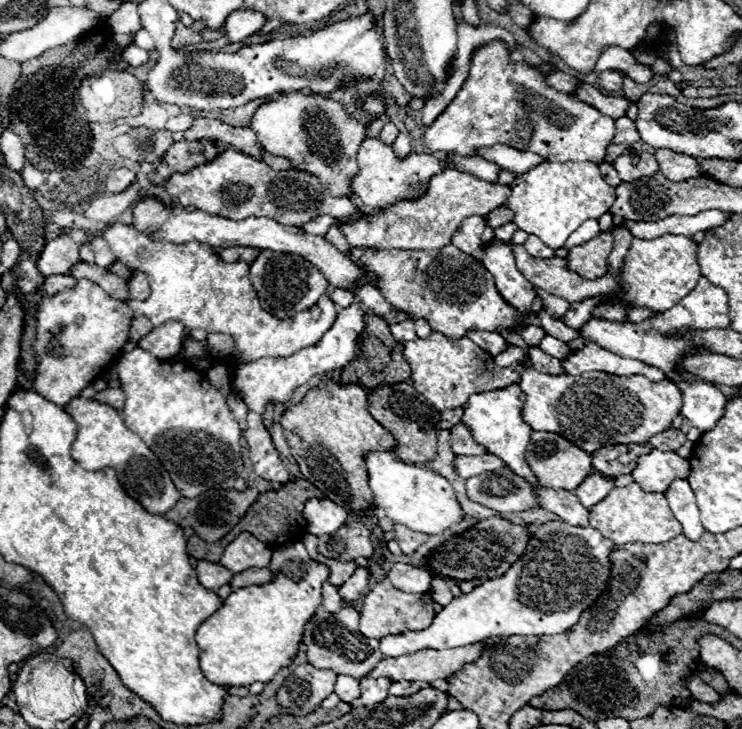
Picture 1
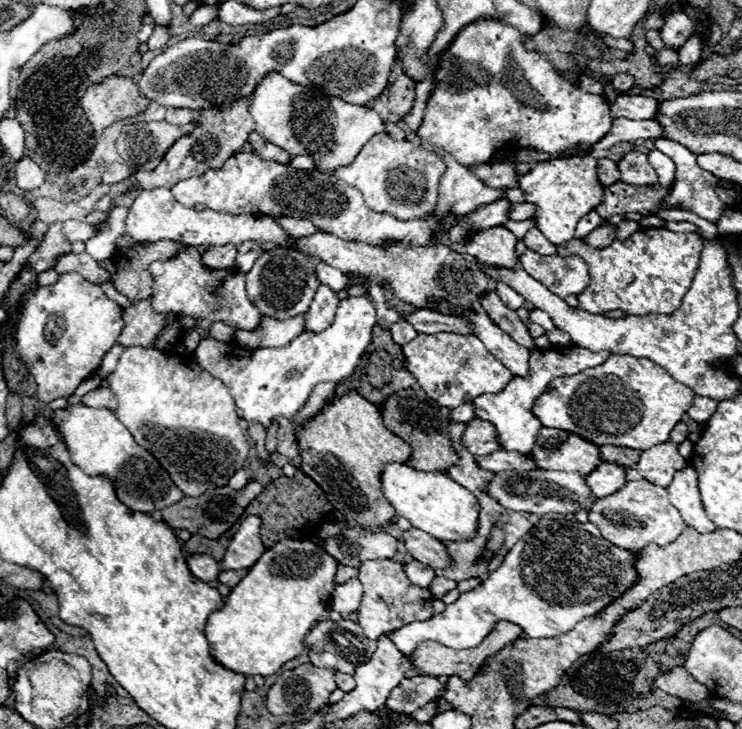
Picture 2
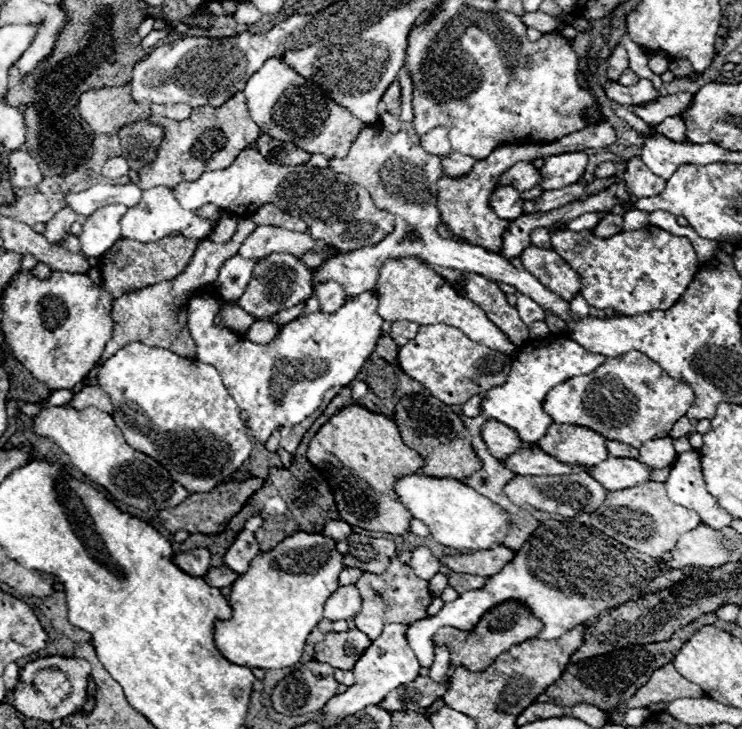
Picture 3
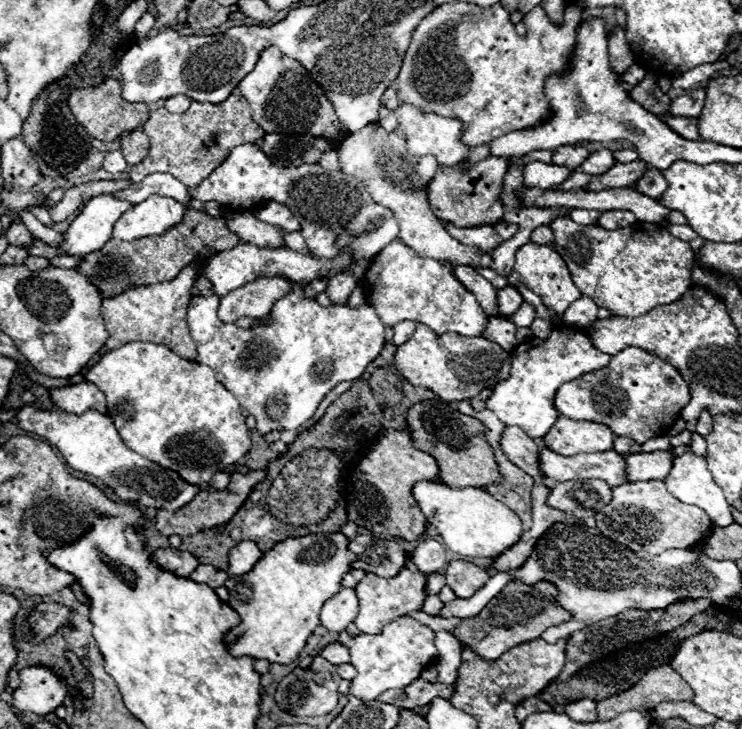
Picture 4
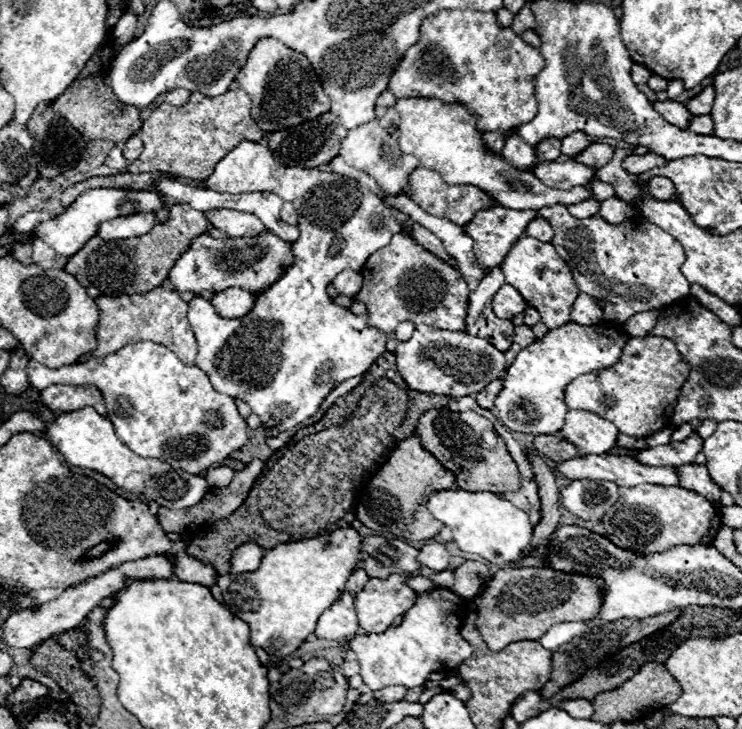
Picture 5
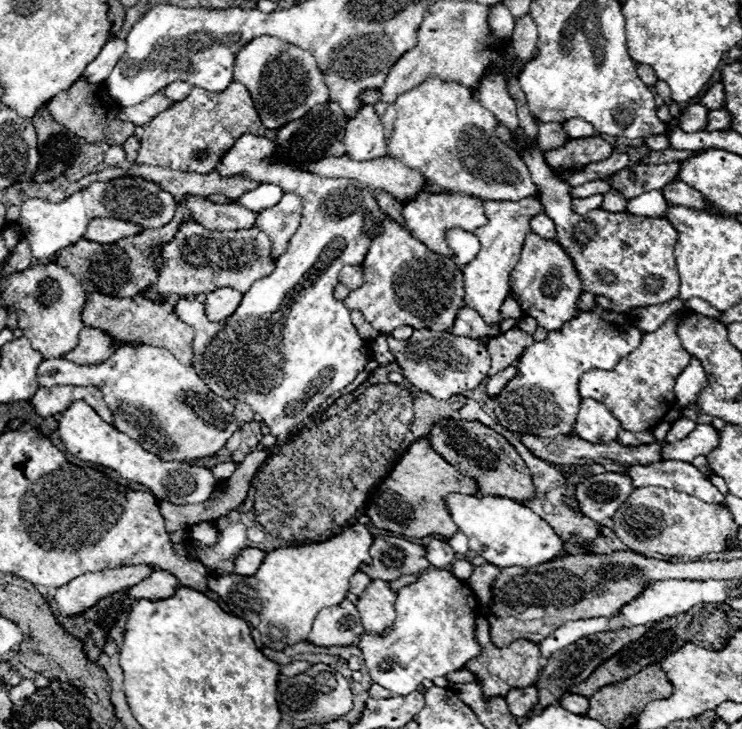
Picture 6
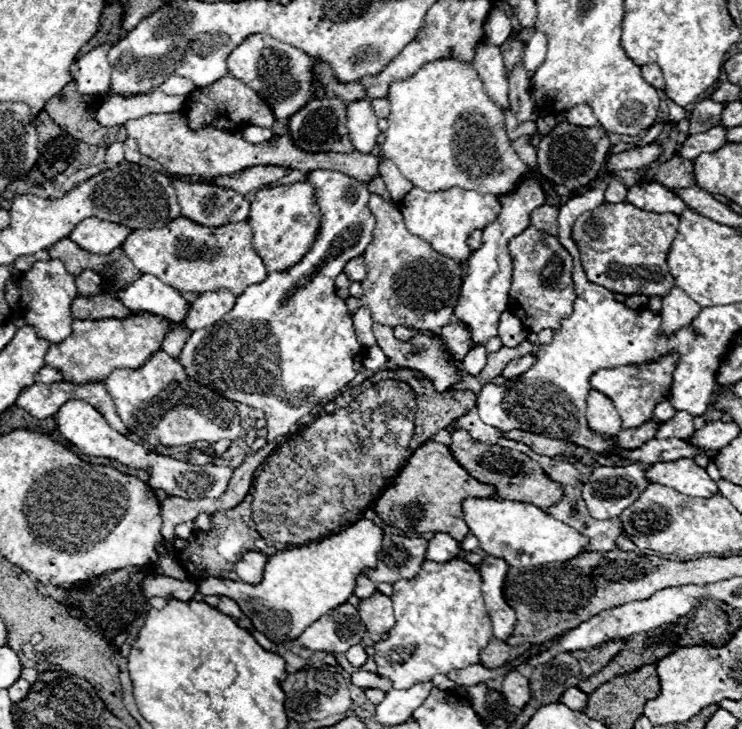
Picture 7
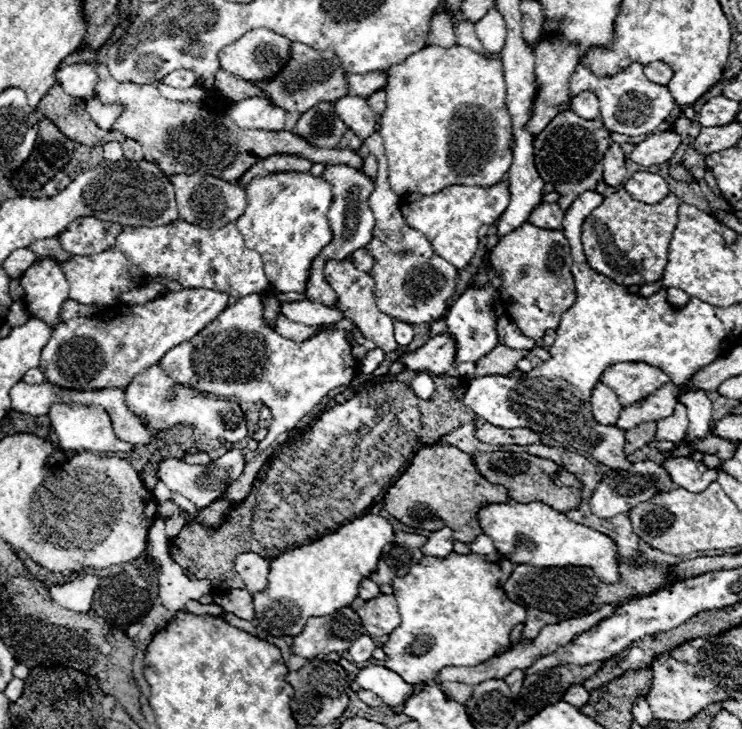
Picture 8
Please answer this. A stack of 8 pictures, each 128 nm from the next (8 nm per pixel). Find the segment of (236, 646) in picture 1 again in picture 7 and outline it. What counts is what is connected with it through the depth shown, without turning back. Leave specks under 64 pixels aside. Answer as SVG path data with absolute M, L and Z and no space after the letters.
M358 520L346 530L304 546L276 552L268 558L264 578L258 586L250 586L234 580L206 578L198 584L198 592L204 596L224 594L234 598L242 612L252 620L254 628L268 640L282 644L298 638L308 624L316 622L324 612L330 612L344 604L356 586L356 578L364 568L376 566L376 556L382 548L384 532L372 520Z

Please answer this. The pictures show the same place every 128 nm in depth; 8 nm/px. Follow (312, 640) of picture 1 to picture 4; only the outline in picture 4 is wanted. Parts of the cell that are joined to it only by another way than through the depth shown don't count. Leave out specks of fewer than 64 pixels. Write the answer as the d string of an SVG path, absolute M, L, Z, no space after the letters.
M330 644L322 650L322 654L328 662L332 664L344 664L344 662L350 662L350 652L342 646L342 644Z

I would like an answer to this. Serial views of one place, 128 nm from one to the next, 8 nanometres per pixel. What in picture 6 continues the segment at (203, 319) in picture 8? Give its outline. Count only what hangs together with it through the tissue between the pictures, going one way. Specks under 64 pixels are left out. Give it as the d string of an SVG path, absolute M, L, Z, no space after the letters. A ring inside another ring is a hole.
M218 288L206 296L204 312L206 312L208 320L224 320L238 308L240 300L242 300L240 292L236 292L232 288ZM84 326L80 330L80 340L76 344L76 348L68 354L64 354L64 360L70 360L74 364L100 364L104 360L108 360L120 346L140 346L142 342L132 342L132 344L122 344L122 342L114 342L106 332Z

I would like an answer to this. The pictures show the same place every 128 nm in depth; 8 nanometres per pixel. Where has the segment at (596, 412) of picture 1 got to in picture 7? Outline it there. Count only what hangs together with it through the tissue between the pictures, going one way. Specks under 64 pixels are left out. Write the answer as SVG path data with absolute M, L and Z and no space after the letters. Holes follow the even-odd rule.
M370 194L368 208L376 216L376 230L372 242L364 250L364 264L368 266L366 280L362 280L364 296L346 298L348 312L354 314L360 306L366 306L372 312L374 322L438 334L442 326L452 322L452 312L462 286L462 266L432 250L426 240L410 234L396 200L386 202L382 196ZM672 288L662 298L662 330L672 334L684 324L688 324L698 312L700 306L694 300L690 300L686 292L682 292L680 288ZM668 354L664 360L656 364L628 364L628 366L616 366L616 368L602 368L594 372L590 386L608 398L612 398L624 428L638 428L640 424L648 422L652 418L652 410L658 402L666 400L670 394L672 384L672 370L676 368L676 354Z

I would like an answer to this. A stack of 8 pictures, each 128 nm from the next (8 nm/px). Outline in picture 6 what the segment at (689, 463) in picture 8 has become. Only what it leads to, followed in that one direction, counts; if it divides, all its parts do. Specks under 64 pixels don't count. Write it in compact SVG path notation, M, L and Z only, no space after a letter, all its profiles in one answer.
M664 460L660 464L630 466L626 472L636 488L642 486L662 486L668 490L686 492L704 502L724 504L724 496L718 488L692 464L680 464L678 460Z

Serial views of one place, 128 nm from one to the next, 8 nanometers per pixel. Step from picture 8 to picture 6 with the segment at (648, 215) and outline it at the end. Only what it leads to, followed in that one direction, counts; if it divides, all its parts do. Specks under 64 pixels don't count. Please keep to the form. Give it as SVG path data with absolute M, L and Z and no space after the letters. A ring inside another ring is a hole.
M530 14L516 20L516 26L514 26L514 32L512 32L510 40L512 40L512 46L516 50L516 58L520 62L528 64L532 60L532 52L534 52L536 42L538 42L536 24L534 24ZM522 128L516 130L516 138L512 140L512 146L520 152L524 164L528 164L528 170L532 174L534 184L540 188L540 202L544 206L544 214L552 216L556 224L556 240L564 248L564 252L572 258L574 268L582 280L582 290L596 294L596 296L606 296L614 302L616 312L628 312L630 308L638 306L650 306L650 304L664 304L672 298L678 296L680 288L680 278L676 272L676 262L674 262L674 246L678 242L678 232L666 218L648 218L648 216L636 216L630 212L608 212L598 208L596 218L582 218L572 212L570 208L570 192L568 186L562 180L556 180L552 170L546 166L542 158L540 148L524 148L522 140L526 140L526 132Z

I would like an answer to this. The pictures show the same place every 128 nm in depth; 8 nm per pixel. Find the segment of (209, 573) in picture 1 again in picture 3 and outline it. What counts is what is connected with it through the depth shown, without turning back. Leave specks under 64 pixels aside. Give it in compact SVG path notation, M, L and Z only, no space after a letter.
M196 548L190 552L182 552L174 556L174 562L178 564L178 568L190 576L204 576L210 570L210 552L204 548Z

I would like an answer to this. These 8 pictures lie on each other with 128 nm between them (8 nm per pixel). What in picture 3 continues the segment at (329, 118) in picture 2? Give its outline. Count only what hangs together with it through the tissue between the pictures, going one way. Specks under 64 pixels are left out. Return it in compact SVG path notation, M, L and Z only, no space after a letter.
M268 58L262 68L248 78L244 96L250 116L262 128L262 132L272 138L276 136L284 142L292 142L312 154L326 154L330 160L344 158L352 140L362 128L366 128L352 118L348 110L326 98L314 82L288 68L288 64L284 64L280 58Z

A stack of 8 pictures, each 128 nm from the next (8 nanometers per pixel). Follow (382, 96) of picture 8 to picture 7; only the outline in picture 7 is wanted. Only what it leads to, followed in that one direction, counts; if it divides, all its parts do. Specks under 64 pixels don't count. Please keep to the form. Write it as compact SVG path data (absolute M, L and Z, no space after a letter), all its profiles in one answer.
M374 98L372 100L372 110L376 112L378 118L386 118L390 114L390 102L386 98Z

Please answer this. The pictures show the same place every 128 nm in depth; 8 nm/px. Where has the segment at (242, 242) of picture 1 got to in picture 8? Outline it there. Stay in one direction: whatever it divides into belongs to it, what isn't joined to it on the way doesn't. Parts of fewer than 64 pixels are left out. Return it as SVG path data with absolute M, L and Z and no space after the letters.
M92 216L74 220L62 234L60 244L72 256L88 256L100 254L114 246L116 236L122 226L113 222L98 220Z

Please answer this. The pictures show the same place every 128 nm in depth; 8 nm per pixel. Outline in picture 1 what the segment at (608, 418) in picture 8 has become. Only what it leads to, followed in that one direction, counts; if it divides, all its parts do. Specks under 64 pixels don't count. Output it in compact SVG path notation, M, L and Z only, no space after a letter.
M532 432L528 450L526 450L526 462L540 480L544 488L554 490L574 490L586 476L592 474L592 456L588 452L580 452L572 442L564 440L562 436L556 436L554 432Z

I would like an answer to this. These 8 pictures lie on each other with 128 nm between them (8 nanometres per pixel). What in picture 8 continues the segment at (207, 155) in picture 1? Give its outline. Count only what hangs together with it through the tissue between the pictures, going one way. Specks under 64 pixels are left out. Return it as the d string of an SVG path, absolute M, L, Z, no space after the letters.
M224 70L216 72L216 84L214 86L232 102L240 102L240 100L246 100L250 96L266 96L252 82L240 78L240 76L232 76L232 74L224 72Z

